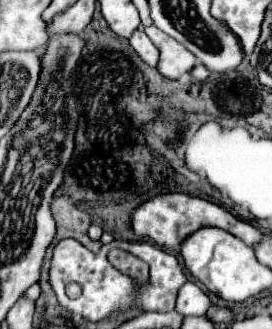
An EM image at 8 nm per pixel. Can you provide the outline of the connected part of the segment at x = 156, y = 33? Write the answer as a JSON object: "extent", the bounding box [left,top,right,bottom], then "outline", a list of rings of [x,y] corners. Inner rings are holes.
{"extent":[144,25,196,79],"outline":[[[150,25],[144,29],[146,35],[152,39],[152,43],[160,49],[160,63],[158,63],[158,71],[168,77],[168,79],[178,79],[180,75],[188,73],[194,63],[196,57],[176,39],[168,37],[166,33],[162,33],[158,27]]]}

